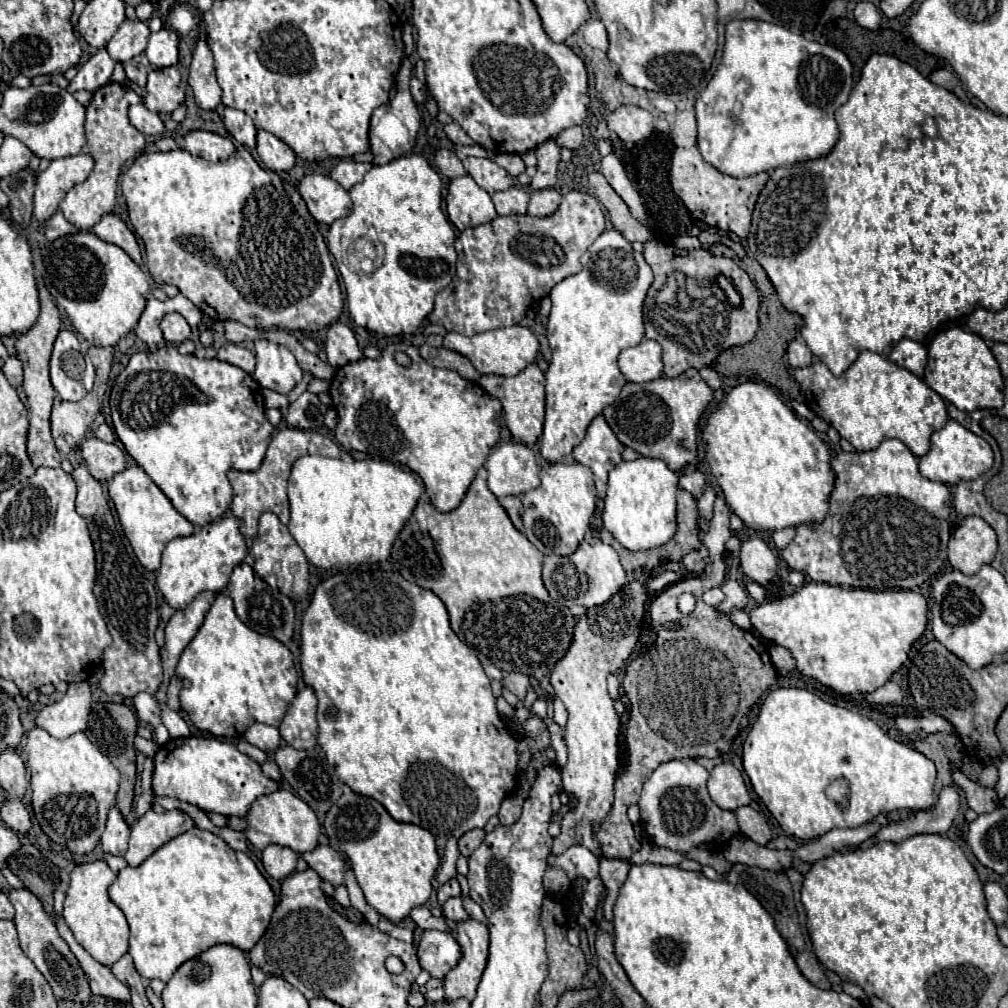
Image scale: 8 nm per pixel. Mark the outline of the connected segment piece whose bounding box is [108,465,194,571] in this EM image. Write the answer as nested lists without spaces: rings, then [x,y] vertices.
[[[138,465],[126,467],[124,471],[116,473],[108,481],[108,495],[114,501],[126,539],[130,541],[138,561],[148,571],[156,571],[160,567],[160,555],[168,541],[194,533],[194,525],[174,509],[170,499],[156,487],[156,483]]]

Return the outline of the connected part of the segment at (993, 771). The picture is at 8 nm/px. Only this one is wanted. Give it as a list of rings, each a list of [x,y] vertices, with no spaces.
[[[986,765],[982,769],[982,773],[980,773],[980,781],[978,783],[984,785],[984,787],[994,787],[996,781],[998,781],[998,769],[996,769],[996,765]]]

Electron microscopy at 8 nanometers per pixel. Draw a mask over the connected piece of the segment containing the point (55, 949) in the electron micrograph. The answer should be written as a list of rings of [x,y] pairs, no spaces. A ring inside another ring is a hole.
[[[10,889],[8,897],[10,897],[10,903],[16,909],[14,923],[16,923],[16,929],[18,929],[20,947],[32,959],[36,969],[46,977],[54,995],[58,999],[72,999],[72,1001],[86,1003],[90,999],[90,987],[86,983],[84,971],[80,969],[76,957],[72,955],[72,951],[66,945],[66,941],[58,935],[56,925],[54,925],[52,917],[42,909],[42,903],[28,889]]]

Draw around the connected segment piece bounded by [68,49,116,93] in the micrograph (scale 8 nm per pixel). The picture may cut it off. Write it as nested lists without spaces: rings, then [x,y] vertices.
[[[100,49],[96,55],[92,55],[88,59],[88,63],[84,63],[78,71],[78,75],[72,79],[70,83],[70,91],[78,91],[78,89],[86,89],[86,91],[96,91],[102,85],[108,83],[112,71],[114,71],[114,59],[106,53],[106,49]]]

